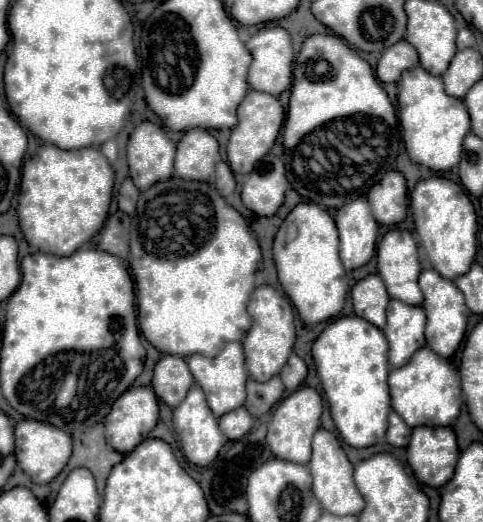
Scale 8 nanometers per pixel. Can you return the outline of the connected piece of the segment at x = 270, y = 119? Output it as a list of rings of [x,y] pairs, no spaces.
[[[249,91],[243,99],[243,103],[237,107],[237,119],[239,123],[233,127],[229,143],[227,143],[227,159],[229,159],[229,167],[233,173],[249,173],[253,171],[255,163],[269,153],[269,149],[273,147],[281,125],[283,125],[283,107],[279,103],[277,97],[263,93],[263,91]]]

